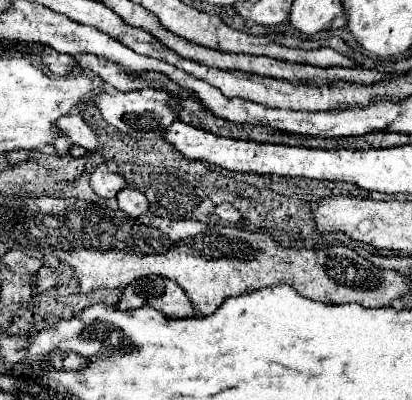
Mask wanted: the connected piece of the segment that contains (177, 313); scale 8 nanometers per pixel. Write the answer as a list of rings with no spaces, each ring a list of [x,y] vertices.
[[[139,277],[133,283],[129,283],[123,289],[123,295],[119,303],[115,305],[117,309],[137,309],[137,307],[153,307],[161,311],[165,317],[193,317],[195,309],[189,301],[189,297],[183,293],[179,285],[173,281],[167,281],[165,277]]]

